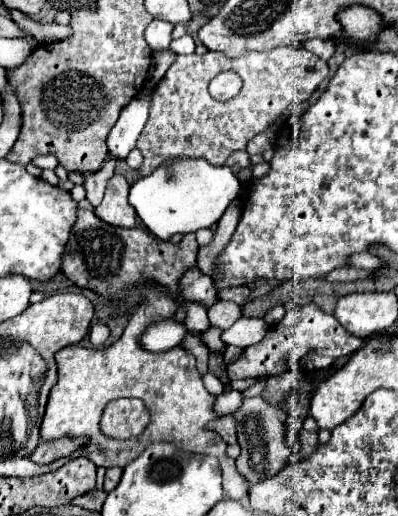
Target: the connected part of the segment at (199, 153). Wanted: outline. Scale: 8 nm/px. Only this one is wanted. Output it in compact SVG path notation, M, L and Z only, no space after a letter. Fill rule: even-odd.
M301 46L245 52L237 58L227 58L221 52L177 56L153 92L151 114L137 140L137 148L145 158L139 168L139 176L151 174L161 164L179 156L225 164L231 152L243 150L251 138L267 130L291 104L307 102L307 98L325 80L327 72L327 62ZM225 70L235 70L243 80L243 88L235 98L217 102L211 98L207 84Z

